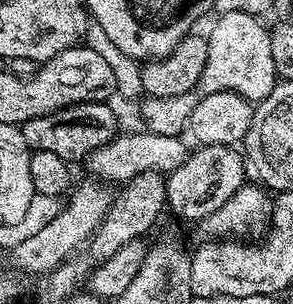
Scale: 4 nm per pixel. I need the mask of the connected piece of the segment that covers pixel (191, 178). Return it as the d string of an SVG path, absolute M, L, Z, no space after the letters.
M213 144L212 146L200 145L195 149L192 149L186 160L176 170L170 171L165 178L167 184L166 205L173 213L188 218L192 224L217 212L217 208L221 208L221 204L225 204L225 200L229 200L245 185L246 178L243 177L246 176L247 170L249 174L248 163L245 161L244 155L242 158L238 154L235 146Z

